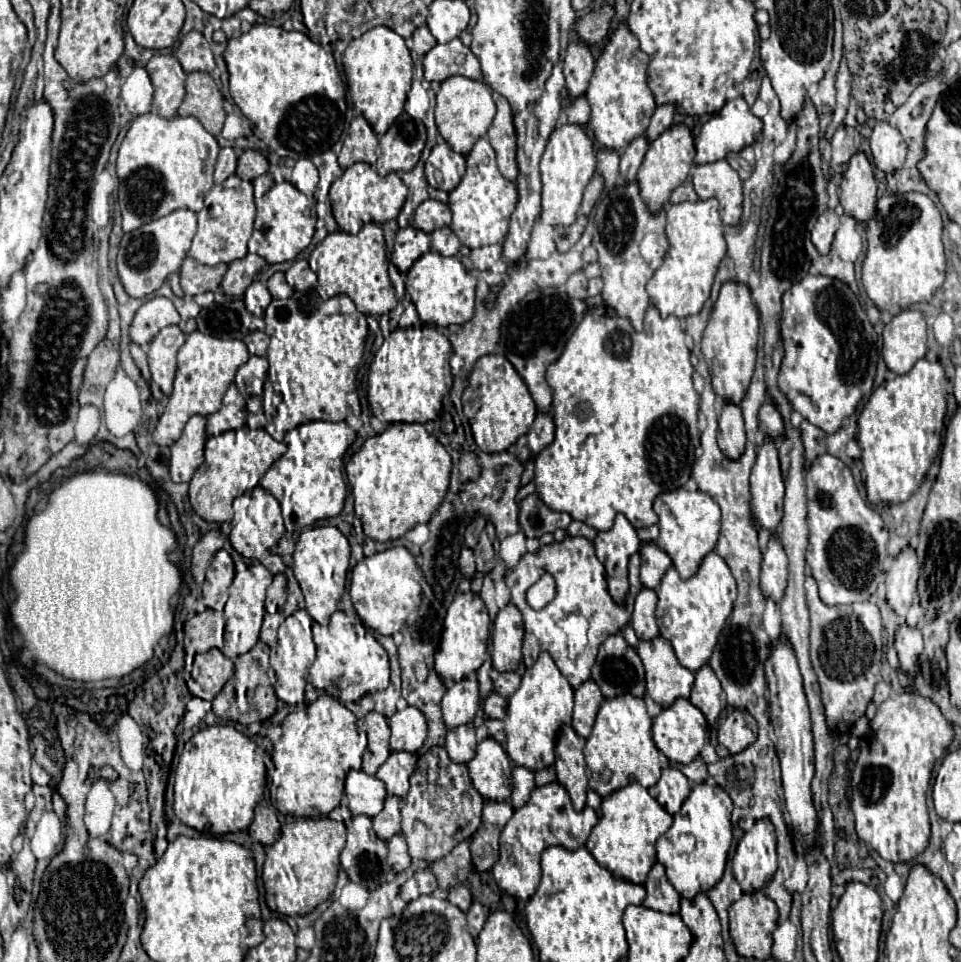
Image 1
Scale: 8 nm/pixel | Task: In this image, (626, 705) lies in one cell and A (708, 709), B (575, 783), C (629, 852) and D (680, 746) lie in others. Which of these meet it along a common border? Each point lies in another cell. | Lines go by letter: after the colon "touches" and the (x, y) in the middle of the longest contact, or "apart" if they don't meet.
A: apart
B: touches (585, 763)
C: touches (624, 786)
D: touches (652, 738)

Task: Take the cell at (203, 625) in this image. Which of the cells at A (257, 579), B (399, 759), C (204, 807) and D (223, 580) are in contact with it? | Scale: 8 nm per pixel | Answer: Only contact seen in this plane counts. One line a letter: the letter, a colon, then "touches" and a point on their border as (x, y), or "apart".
A: touches (224, 630)
B: apart
C: apart
D: touches (214, 609)

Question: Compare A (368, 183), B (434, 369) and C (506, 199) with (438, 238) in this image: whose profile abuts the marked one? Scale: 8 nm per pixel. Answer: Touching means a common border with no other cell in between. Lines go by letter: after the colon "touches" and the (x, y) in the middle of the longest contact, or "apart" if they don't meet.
A: apart
B: apart
C: touches (456, 235)

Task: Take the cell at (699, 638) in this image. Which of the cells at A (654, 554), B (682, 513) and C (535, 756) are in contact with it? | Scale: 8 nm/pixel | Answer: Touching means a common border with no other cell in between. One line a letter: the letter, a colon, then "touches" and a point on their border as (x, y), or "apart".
A: touches (662, 578)
B: touches (696, 570)
C: apart

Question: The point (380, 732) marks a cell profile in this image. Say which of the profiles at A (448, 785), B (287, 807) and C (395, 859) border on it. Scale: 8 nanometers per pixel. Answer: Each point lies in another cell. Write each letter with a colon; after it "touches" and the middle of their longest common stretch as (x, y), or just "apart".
A: apart
B: touches (367, 743)
C: apart

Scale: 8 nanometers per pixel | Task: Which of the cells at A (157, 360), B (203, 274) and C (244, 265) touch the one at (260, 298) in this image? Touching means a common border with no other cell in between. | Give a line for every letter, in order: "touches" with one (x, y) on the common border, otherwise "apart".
A: apart
B: apart
C: touches (248, 286)

